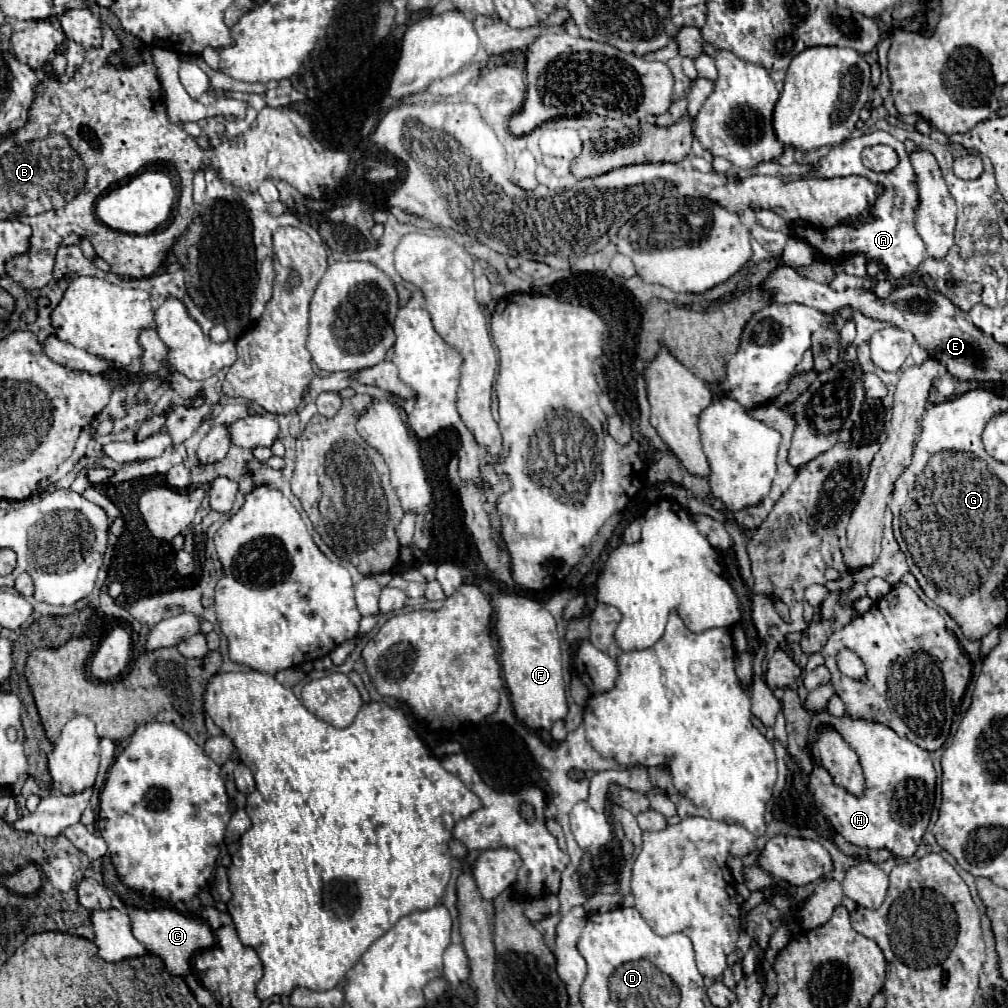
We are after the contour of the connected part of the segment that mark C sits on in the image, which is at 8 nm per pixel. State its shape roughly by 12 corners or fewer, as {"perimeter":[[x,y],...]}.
{"perimeter":[[131,909],[135,939],[171,975],[211,949],[205,921],[175,909]]}

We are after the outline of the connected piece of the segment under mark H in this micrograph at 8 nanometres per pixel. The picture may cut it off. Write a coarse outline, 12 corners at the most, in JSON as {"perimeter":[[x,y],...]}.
{"perimeter":[[813,717],[859,755],[863,797],[813,769],[815,805],[849,843],[911,857],[929,825],[929,753],[883,723]]}

